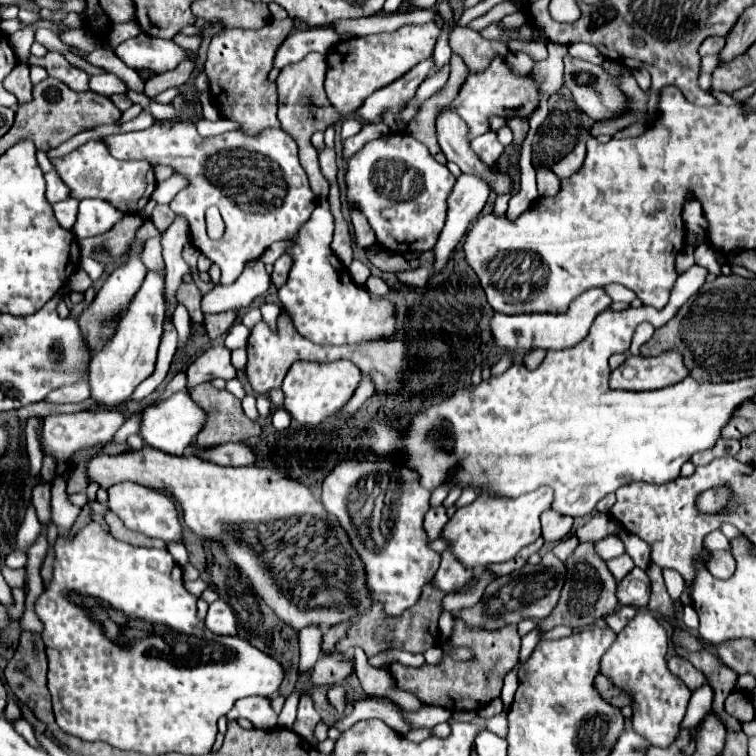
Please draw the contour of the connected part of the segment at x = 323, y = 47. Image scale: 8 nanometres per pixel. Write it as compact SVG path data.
M309 28L301 32L293 32L287 36L287 40L281 44L275 56L275 68L283 68L287 64L299 62L309 52L321 52L327 54L335 44L339 42L339 36L333 28Z

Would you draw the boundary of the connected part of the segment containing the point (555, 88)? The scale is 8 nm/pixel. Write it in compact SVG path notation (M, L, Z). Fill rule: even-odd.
M547 44L549 56L543 62L537 62L531 70L531 76L539 84L539 92L543 96L553 96L563 88L563 56L567 54L567 48L561 44Z

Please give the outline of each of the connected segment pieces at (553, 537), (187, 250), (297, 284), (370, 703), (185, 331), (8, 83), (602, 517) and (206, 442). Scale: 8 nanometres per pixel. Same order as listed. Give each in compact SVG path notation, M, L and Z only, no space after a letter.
M549 508L545 514L541 514L541 528L543 528L543 538L545 540L557 542L571 532L573 518L565 516L565 514L557 514L555 510Z
M191 242L187 243L182 251L182 257L185 262L188 264L190 268L197 267L198 257L200 255L200 251L191 244Z
M319 198L319 204L313 210L309 222L301 228L301 232L295 238L295 246L289 250L289 254L293 256L293 270L289 274L289 280L277 292L283 310L291 316L297 332L315 344L337 344L339 346L339 344L361 344L361 342L393 338L397 334L395 304L387 298L371 298L365 290L357 288L357 284L345 272L345 266L341 264L341 260L329 248L331 236L333 236L333 226L335 226L335 218L331 214L329 200Z
M373 696L373 698L367 698L367 700L355 702L351 716L343 716L341 720L337 720L335 728L347 730L355 722L369 720L369 718L383 720L387 726L391 726L399 734L409 734L413 730L411 726L405 726L405 722L401 722L401 706L397 706L393 700L389 700L385 696Z
M179 304L179 306L175 308L175 312L173 312L173 322L175 322L175 328L177 328L177 332L179 332L179 344L177 344L177 350L181 352L181 350L185 348L185 344L187 344L189 334L191 334L191 318L189 318L185 306Z
M17 64L11 70L11 76L5 78L5 88L17 96L19 104L25 104L31 100L29 94L29 84L33 86L33 82L29 82L29 66L27 64Z
M595 514L583 528L579 528L575 534L579 536L581 542L585 540L593 540L599 542L599 538L609 536L609 534L617 534L621 528L615 522L615 518L611 514Z
M209 382L189 390L189 396L197 406L203 406L207 420L203 430L197 434L201 446L213 446L221 442L243 442L261 432L259 424L251 422L237 400L227 390L217 390Z

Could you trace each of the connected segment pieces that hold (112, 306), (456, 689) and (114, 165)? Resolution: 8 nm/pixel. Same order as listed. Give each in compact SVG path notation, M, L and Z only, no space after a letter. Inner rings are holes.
M135 242L135 244L131 246L131 250L129 250L129 260L127 260L127 264L123 264L123 266L119 266L119 268L115 268L115 270L111 272L111 276L105 280L105 284L97 290L97 296L95 296L95 300L91 302L91 306L77 318L77 322L79 322L79 326L81 326L81 332L83 332L83 338L85 338L85 342L89 344L89 348L91 348L93 352L95 352L95 348L97 348L99 344L105 344L105 342L113 336L113 330L111 330L113 318L121 316L121 314L123 314L121 310L125 310L125 308L129 306L129 302L133 300L135 292L141 288L141 282L145 280L145 274L147 274L147 268L145 268L143 262L139 260L139 244Z
M453 618L453 634L449 636L451 648L469 648L473 658L469 662L455 662L449 654L443 656L443 662L437 666L423 664L419 668L409 668L403 664L393 664L391 674L399 680L399 688L415 694L423 704L441 706L449 712L477 712L487 706L491 700L501 696L503 678L517 666L521 636L517 626L509 624L501 630L469 630L465 620Z
M89 140L65 158L51 162L61 180L71 188L73 198L101 198L123 214L139 216L157 184L153 167L147 161L119 161L109 154L109 148L103 140Z

